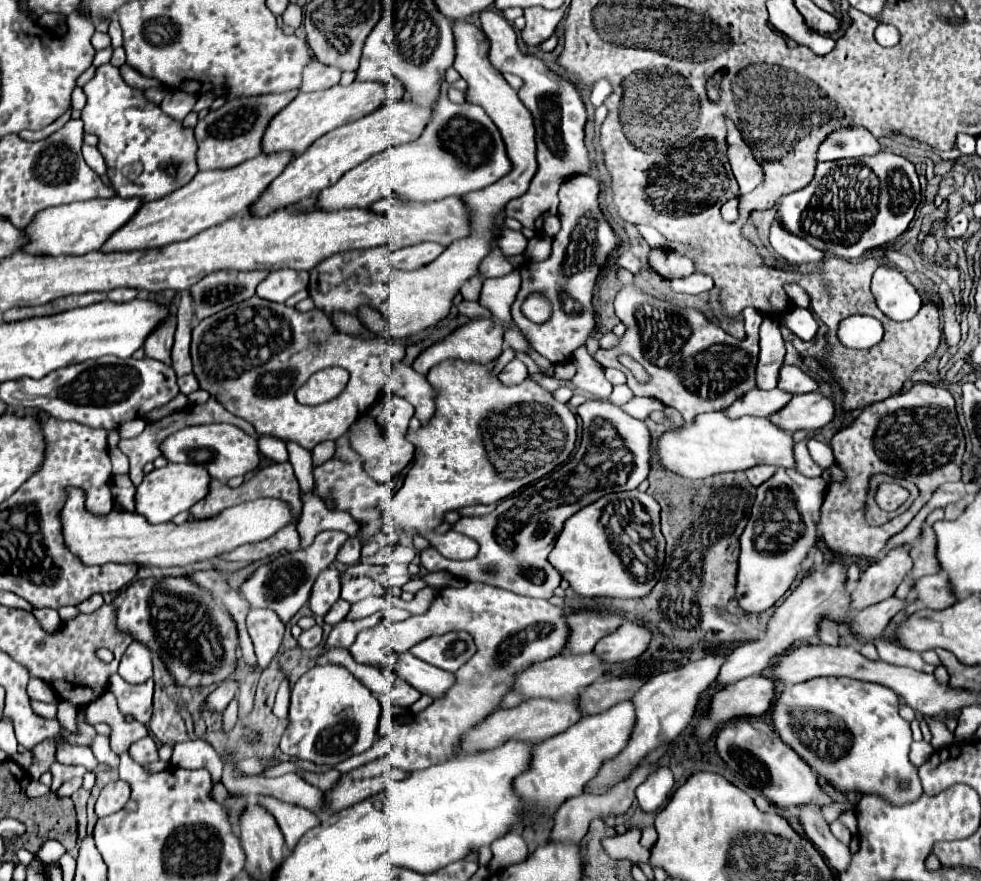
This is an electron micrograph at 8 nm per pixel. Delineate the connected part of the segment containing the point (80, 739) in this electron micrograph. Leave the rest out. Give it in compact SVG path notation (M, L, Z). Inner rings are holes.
M78 714L78 722L80 722L80 734L68 734L66 730L62 730L62 734L64 734L64 738L70 740L70 742L78 742L78 744L90 746L90 742L92 742L92 738L96 736L96 732L94 732L92 726L88 726L88 724L82 722L82 716L80 716L80 714Z

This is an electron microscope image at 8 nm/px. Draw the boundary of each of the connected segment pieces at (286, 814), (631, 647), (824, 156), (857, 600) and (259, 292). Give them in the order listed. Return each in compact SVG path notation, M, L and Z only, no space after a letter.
M260 794L258 796L258 806L266 808L274 816L280 832L284 834L288 850L294 850L294 846L298 844L298 840L310 828L314 828L314 826L320 824L320 818L314 812L310 812L310 810L306 810L302 806L296 806L296 804L282 802L282 800L272 798L272 796Z
M626 620L614 634L608 634L606 638L602 638L594 652L606 660L606 662L622 662L622 660L632 660L638 658L650 644L652 632L650 628Z
M862 128L838 130L818 150L818 160L840 160L840 158L862 158L880 152L878 140Z
M896 546L890 548L884 560L874 562L858 582L858 588L852 592L854 608L862 610L866 606L872 606L876 602L882 602L890 596L894 596L898 584L904 580L904 576L912 570L914 562L910 558L910 546Z
M276 270L270 272L266 280L262 280L256 288L256 296L270 302L286 302L292 294L308 288L310 272L298 270Z

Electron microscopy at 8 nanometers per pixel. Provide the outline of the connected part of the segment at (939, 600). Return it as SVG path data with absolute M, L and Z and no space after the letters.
M944 572L916 580L914 594L926 608L934 608L934 610L944 610L958 602L956 594L952 592L948 574Z

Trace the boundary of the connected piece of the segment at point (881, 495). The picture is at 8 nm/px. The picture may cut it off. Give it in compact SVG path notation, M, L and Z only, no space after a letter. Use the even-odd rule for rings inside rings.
M884 484L882 488L878 488L876 494L876 502L882 510L896 510L906 502L906 498L908 498L908 490L898 484Z

